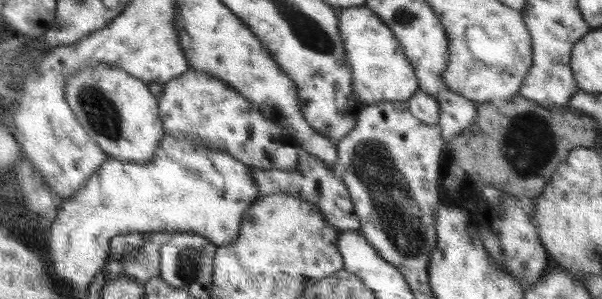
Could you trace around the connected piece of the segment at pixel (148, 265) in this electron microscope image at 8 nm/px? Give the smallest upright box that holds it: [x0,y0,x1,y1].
[104,232,160,283]

